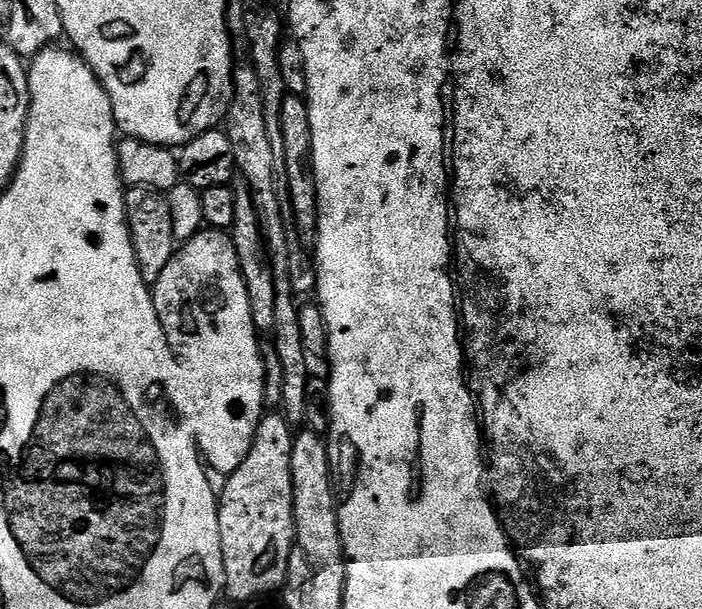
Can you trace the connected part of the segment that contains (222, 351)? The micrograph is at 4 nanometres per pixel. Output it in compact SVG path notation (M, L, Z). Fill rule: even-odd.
M201 230L183 246L177 247L166 270L162 270L152 288L152 301L168 344L180 364L178 381L184 387L184 397L175 401L175 411L190 425L196 447L207 467L213 473L230 474L238 470L250 454L256 431L266 412L263 402L264 368L260 357L262 340L250 314L250 298L246 294L244 275L240 273L240 255L231 235L224 230Z

